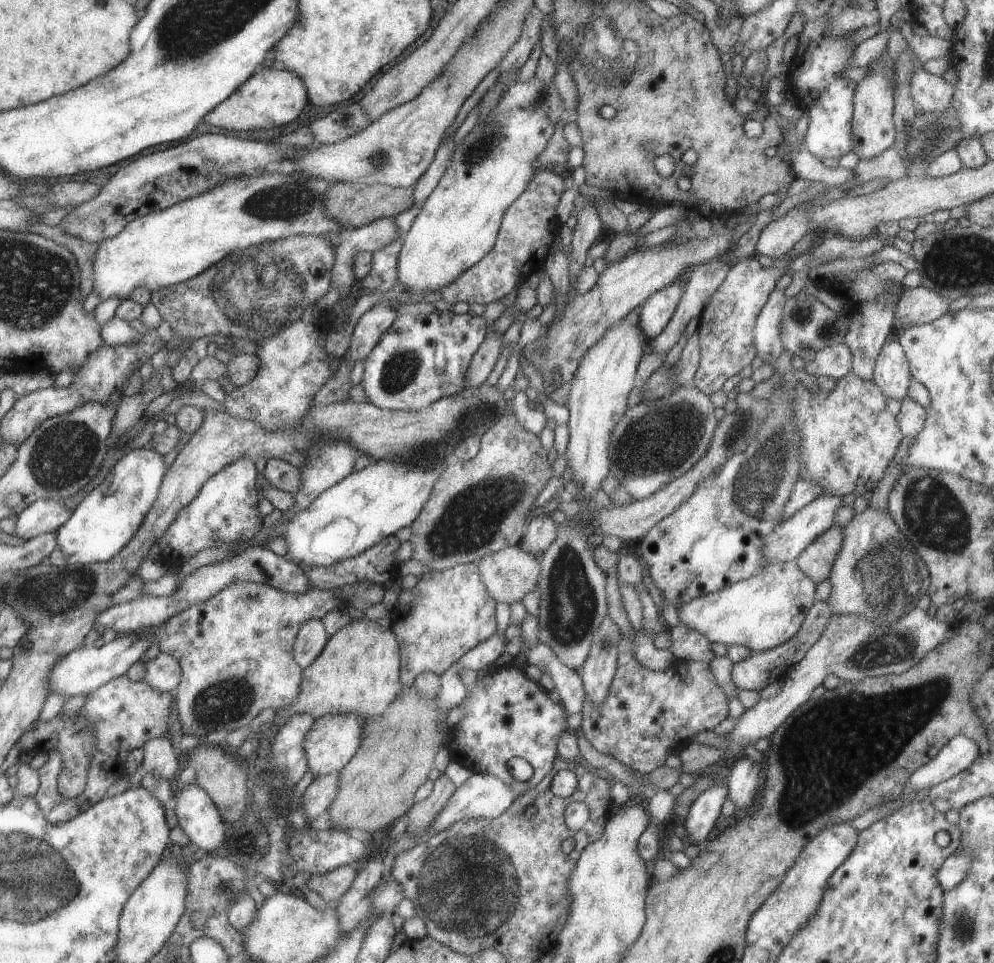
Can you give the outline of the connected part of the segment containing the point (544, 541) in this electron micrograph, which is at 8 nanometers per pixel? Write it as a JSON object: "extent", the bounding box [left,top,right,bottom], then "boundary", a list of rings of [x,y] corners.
{"extent":[520,512,557,557],"boundary":[[[549,512],[534,516],[524,528],[520,547],[533,557],[535,554],[541,554],[553,542],[557,525]]]}

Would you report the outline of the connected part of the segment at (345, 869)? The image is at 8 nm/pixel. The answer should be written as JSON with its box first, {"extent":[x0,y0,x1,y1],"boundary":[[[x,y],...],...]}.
{"extent":[306,865,355,902],"boundary":[[[344,865],[325,874],[310,876],[306,884],[308,890],[319,894],[327,902],[328,900],[338,900],[340,896],[343,896],[351,886],[355,876],[355,869]]]}

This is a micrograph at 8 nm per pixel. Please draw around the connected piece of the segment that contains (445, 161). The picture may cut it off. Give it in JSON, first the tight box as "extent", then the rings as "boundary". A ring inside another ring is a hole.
{"extent":[412,133,453,205],"boundary":[[[453,133],[450,138],[447,138],[435,152],[433,161],[429,164],[424,174],[419,176],[417,182],[412,187],[412,202],[415,205],[423,205],[423,202],[427,199],[427,196],[437,186],[437,182],[441,179],[441,176],[445,173],[446,167],[449,167],[449,158],[453,152]]]}

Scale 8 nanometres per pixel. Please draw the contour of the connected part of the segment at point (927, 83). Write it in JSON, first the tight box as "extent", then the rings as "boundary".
{"extent":[909,67,955,116],"boundary":[[[923,67],[911,74],[909,86],[911,98],[922,112],[931,112],[939,116],[950,107],[955,85],[947,83],[943,77],[929,74]]]}

